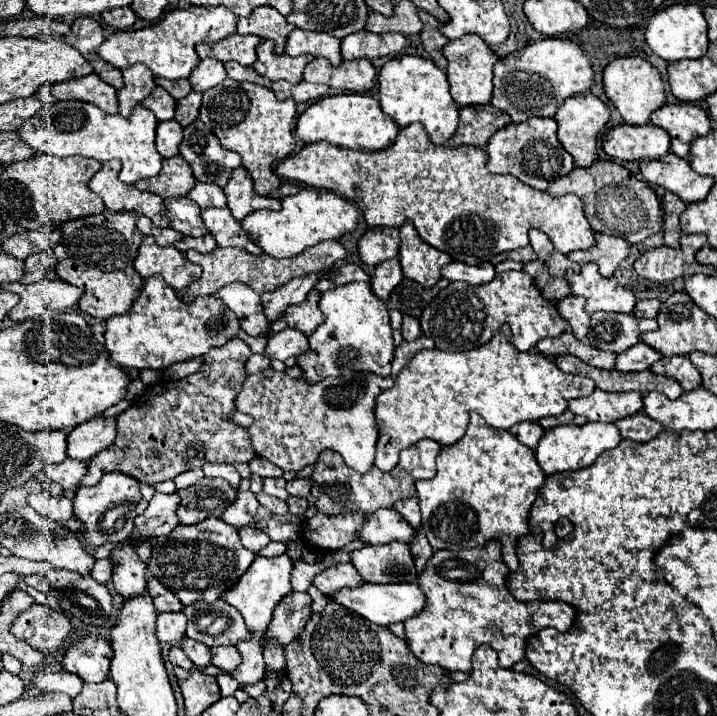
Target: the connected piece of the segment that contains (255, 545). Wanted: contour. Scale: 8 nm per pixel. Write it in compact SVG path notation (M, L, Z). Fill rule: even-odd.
M243 527L243 529L239 529L239 535L241 535L241 543L243 543L243 547L247 547L249 551L253 551L253 553L259 553L265 545L269 545L269 535L265 535L263 531L259 531L257 527Z

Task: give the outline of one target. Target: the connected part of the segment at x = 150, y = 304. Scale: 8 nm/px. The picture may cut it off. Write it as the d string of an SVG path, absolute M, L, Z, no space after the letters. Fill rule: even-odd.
M161 275L145 279L133 307L123 315L107 319L105 329L105 347L111 361L119 363L121 367L159 371L171 367L173 363L205 355L215 347L223 347L241 331L237 315L227 311L227 307L223 307L215 295L197 297L193 303L185 303L175 289L167 287Z

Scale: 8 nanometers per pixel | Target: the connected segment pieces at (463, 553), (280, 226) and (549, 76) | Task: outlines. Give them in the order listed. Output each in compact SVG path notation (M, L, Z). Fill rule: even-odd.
M491 541L483 549L461 549L461 551L435 551L425 571L419 575L419 587L427 597L427 607L413 619L405 621L405 639L413 655L425 665L439 665L445 671L471 673L471 655L479 645L491 645L499 653L499 665L511 667L525 659L525 641L535 637L541 629L553 627L561 633L571 629L577 609L565 601L517 601L507 587L509 567L501 559L501 543Z
M301 189L297 195L289 195L281 199L279 211L255 211L247 215L241 225L247 235L271 257L295 257L307 247L313 247L321 241L339 239L351 233L359 223L359 209L341 195L323 189Z
M549 37L503 57L495 65L493 83L491 105L507 111L513 123L521 123L531 117L553 117L565 99L585 93L595 85L595 73L575 41Z

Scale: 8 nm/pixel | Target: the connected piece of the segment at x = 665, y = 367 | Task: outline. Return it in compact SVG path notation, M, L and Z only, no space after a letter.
M679 355L679 357L663 357L663 359L659 359L659 363L655 363L651 367L651 371L659 373L659 375L675 377L685 391L701 387L699 371L693 367L691 359L687 359L683 355Z

